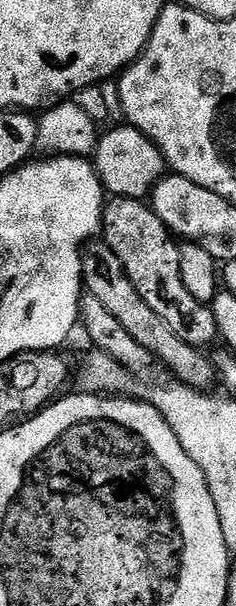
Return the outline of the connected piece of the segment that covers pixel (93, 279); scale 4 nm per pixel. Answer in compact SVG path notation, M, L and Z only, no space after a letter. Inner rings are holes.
M95 240L83 249L82 281L85 293L96 296L96 300L100 300L100 304L104 304L104 308L108 308L108 312L112 312L112 316L116 316L116 320L124 324L124 332L128 332L128 336L132 336L136 344L148 348L155 360L161 365L163 362L174 373L171 375L177 381L183 386L192 387L193 390L206 392L211 389L210 385L214 380L216 382L213 361L209 357L205 358L202 355L205 353L199 347L190 346L180 340L180 336L172 332L172 324L168 324L168 320L160 320L160 316L156 316L156 312L148 308L140 292L136 292L132 280L128 280L124 264L120 264L120 256L116 256L116 252L112 252L112 248L106 245L105 241Z

